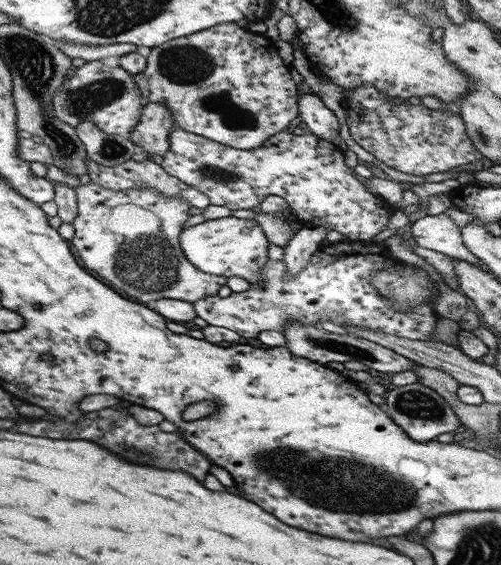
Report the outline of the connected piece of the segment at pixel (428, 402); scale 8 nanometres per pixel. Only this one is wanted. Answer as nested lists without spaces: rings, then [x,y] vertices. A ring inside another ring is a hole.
[[[414,383],[406,386],[397,386],[384,393],[386,407],[385,414],[402,428],[402,432],[414,440],[414,442],[430,442],[438,434],[451,432],[458,429],[460,419],[452,410],[452,407],[437,393],[427,386]]]

